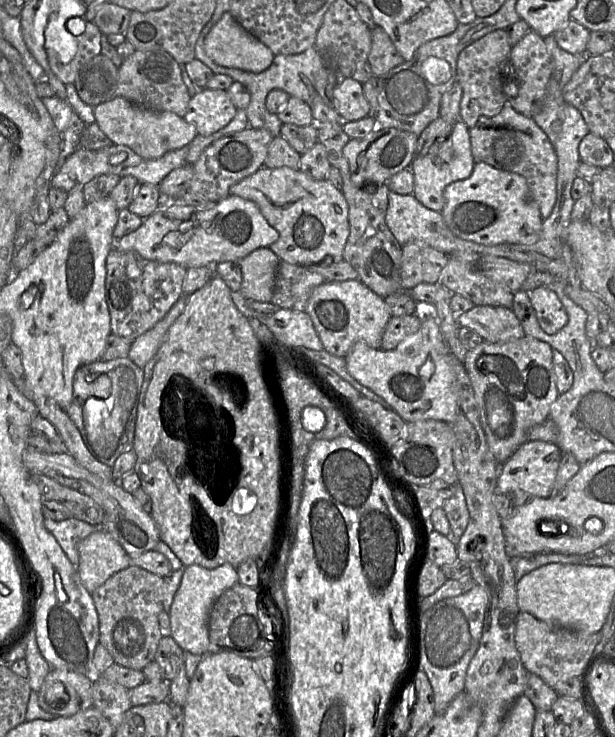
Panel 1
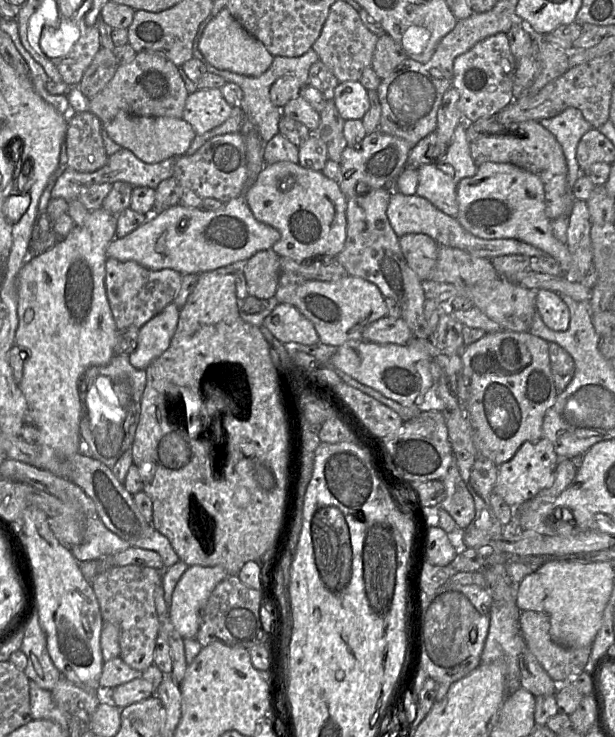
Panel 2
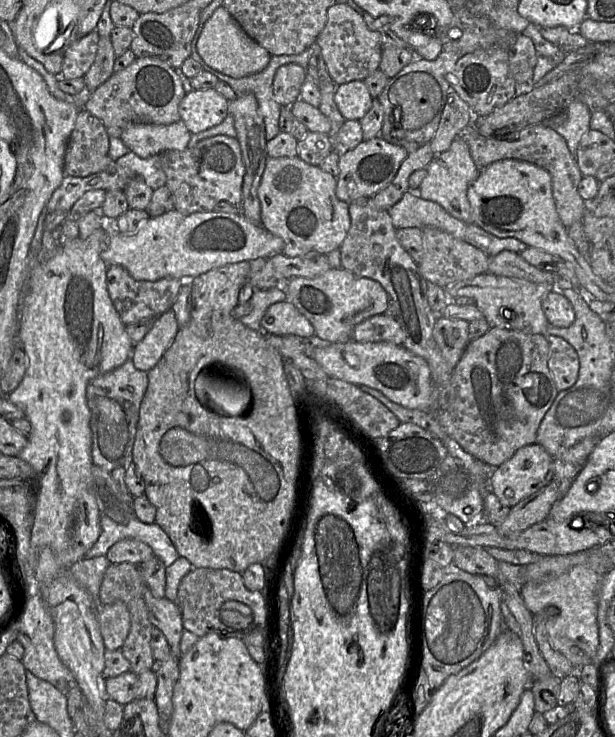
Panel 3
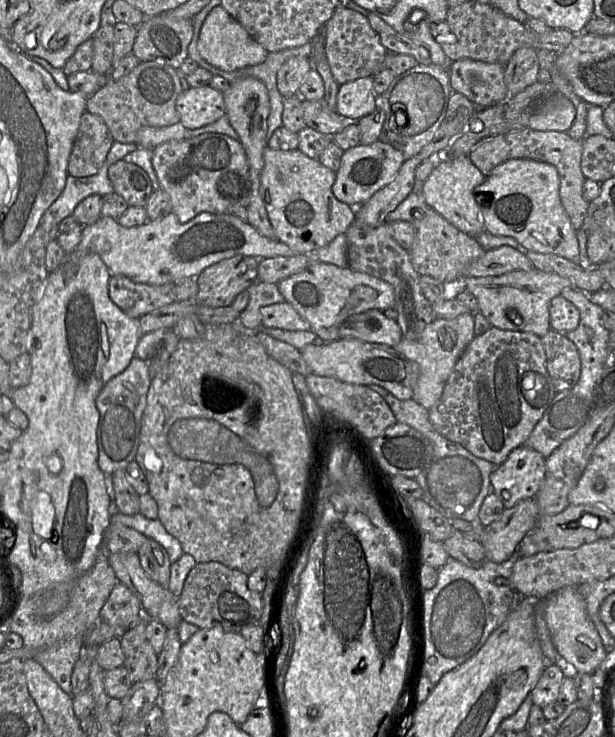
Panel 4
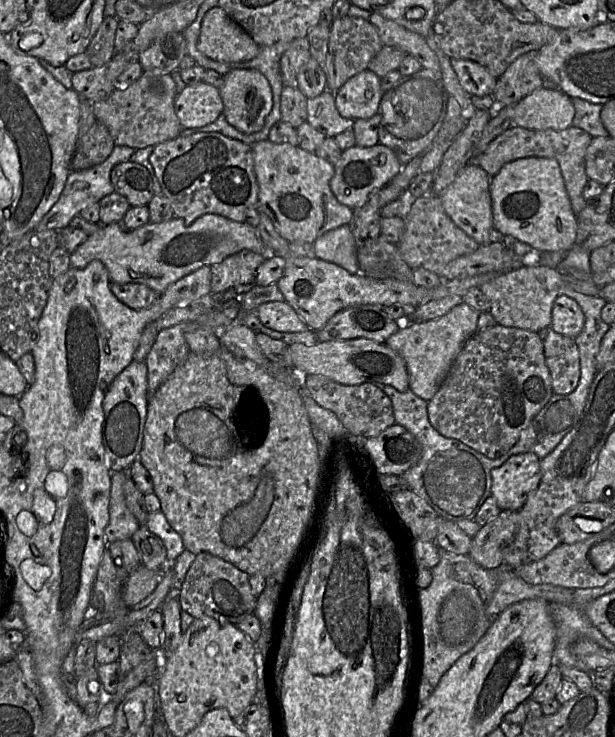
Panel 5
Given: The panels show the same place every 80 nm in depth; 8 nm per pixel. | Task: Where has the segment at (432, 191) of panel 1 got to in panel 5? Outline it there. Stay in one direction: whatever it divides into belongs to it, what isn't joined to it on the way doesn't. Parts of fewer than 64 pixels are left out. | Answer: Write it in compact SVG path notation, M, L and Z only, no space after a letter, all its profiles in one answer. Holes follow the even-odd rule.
M469 162L441 194L436 194L440 196L443 207L453 222L480 245L503 241L504 237L493 224L490 178L477 163Z

